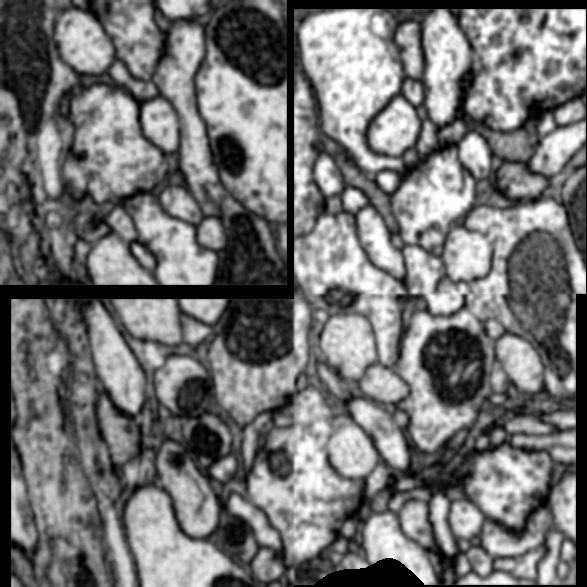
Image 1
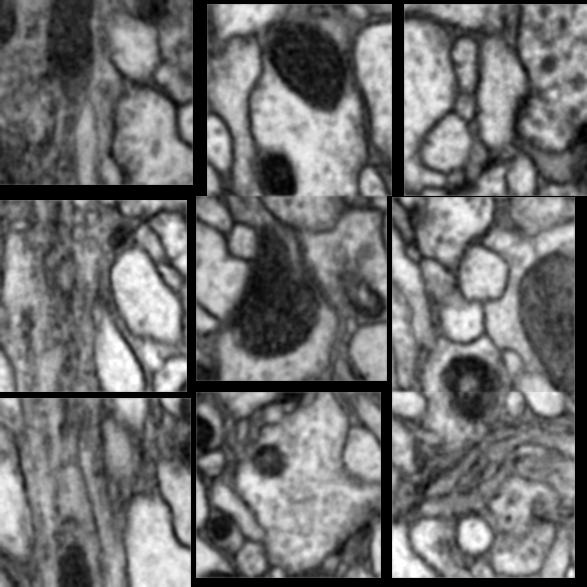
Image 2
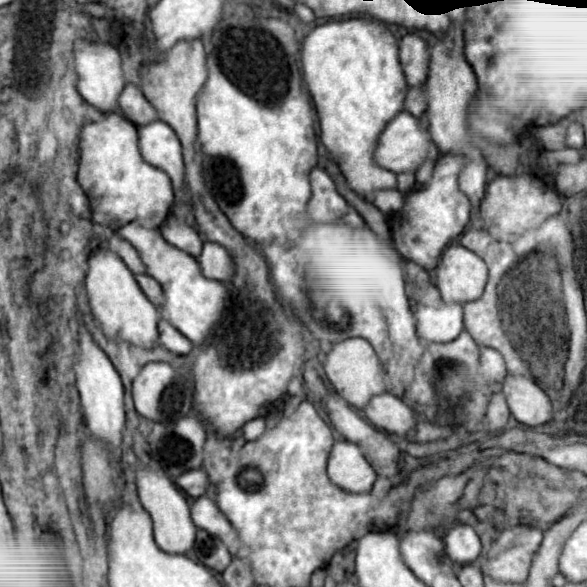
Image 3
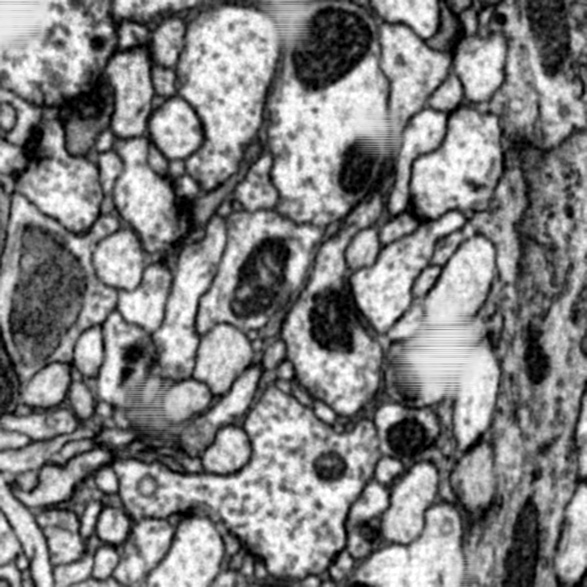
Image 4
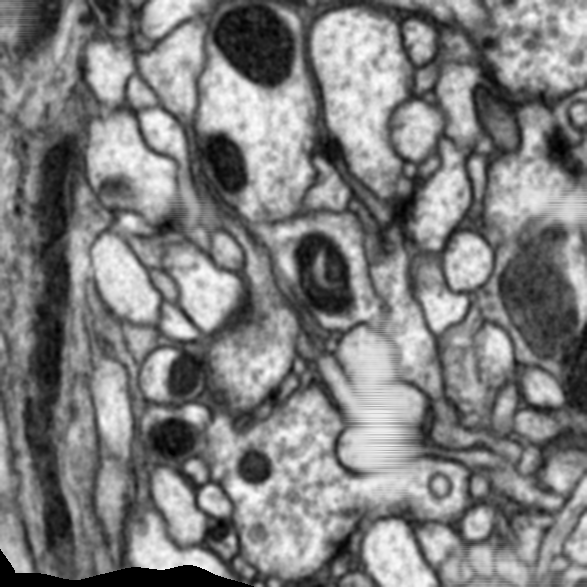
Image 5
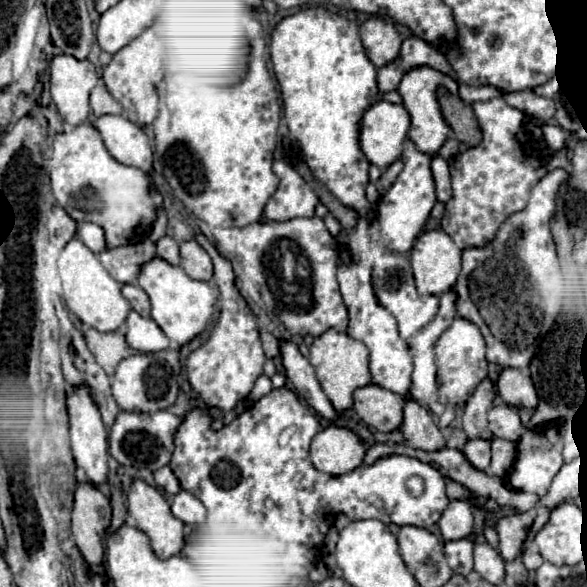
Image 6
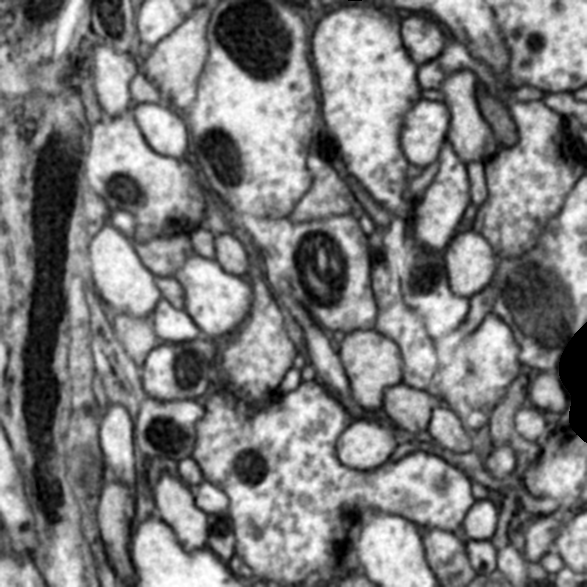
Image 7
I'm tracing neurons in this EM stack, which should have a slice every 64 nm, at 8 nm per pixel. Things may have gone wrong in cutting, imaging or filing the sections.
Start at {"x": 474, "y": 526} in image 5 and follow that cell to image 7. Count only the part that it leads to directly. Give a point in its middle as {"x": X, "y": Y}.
{"x": 480, "y": 522}

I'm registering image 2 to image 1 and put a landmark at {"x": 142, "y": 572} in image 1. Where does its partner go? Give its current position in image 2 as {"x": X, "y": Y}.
{"x": 133, "y": 576}

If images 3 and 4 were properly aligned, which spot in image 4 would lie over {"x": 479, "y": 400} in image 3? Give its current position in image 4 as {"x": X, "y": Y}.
{"x": 100, "y": 383}

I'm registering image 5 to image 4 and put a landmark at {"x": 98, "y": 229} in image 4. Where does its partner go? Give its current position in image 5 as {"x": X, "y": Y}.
{"x": 488, "y": 229}

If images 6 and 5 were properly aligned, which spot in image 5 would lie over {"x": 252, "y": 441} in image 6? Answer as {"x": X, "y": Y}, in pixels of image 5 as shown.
{"x": 279, "y": 435}

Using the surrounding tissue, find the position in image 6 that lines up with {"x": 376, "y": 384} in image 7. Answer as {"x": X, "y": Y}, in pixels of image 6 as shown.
{"x": 347, "y": 387}

